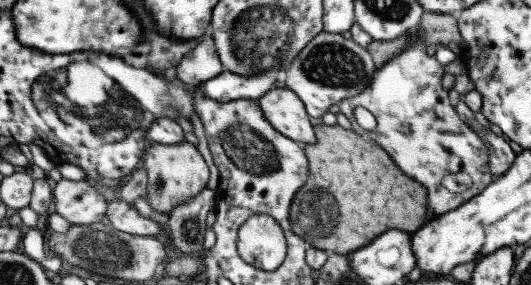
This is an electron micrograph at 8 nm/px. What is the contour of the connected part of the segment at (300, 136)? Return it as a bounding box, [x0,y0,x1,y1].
[257,87,315,145]

